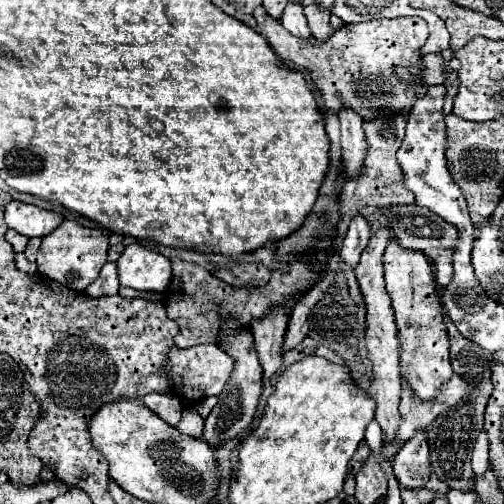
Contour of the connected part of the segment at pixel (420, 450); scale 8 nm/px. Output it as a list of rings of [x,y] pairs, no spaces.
[[[417,430],[417,434],[403,442],[401,450],[393,460],[393,474],[401,486],[423,488],[429,478],[429,444],[427,432]]]

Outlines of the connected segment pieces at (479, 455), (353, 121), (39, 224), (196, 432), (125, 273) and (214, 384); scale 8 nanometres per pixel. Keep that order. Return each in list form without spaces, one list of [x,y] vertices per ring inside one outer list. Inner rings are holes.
[[[481,428],[479,438],[475,442],[475,450],[473,450],[473,472],[477,476],[485,474],[485,468],[489,466],[487,456],[489,456],[489,440],[487,440],[487,432]]]
[[[351,108],[341,110],[341,114],[337,116],[341,122],[341,148],[343,148],[345,170],[351,180],[357,180],[363,166],[363,158],[367,154],[363,120]]]
[[[11,200],[5,206],[5,222],[9,228],[33,238],[33,236],[47,236],[53,228],[63,222],[63,216],[51,210],[37,208],[33,204]]]
[[[195,408],[183,410],[183,416],[181,416],[181,422],[177,424],[177,430],[181,434],[201,438],[201,434],[203,434],[203,418],[201,418],[201,414]]]
[[[135,242],[121,252],[121,258],[117,260],[117,274],[121,286],[163,292],[169,286],[171,262],[165,256]]]
[[[203,344],[203,346],[191,346],[191,348],[171,348],[171,358],[165,364],[165,370],[173,382],[173,392],[177,396],[183,396],[185,402],[197,402],[207,396],[219,396],[231,376],[233,370],[233,358],[223,352],[215,344]]]

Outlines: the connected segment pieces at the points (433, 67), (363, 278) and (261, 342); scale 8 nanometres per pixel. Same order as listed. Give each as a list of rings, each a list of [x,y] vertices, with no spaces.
[[[431,53],[423,57],[423,80],[425,84],[443,84],[445,82],[445,60],[440,53]]]
[[[389,226],[379,228],[371,238],[367,248],[361,252],[359,264],[355,266],[355,276],[359,280],[361,292],[365,296],[367,304],[367,350],[369,358],[373,360],[373,384],[369,388],[369,396],[377,402],[375,410],[375,420],[383,428],[383,444],[395,442],[399,424],[401,424],[401,414],[399,414],[399,402],[401,402],[401,392],[403,392],[403,378],[401,378],[401,366],[399,366],[399,338],[397,338],[397,326],[395,326],[395,316],[391,308],[391,298],[385,290],[385,280],[383,280],[383,252],[389,242]]]
[[[269,314],[261,322],[253,322],[251,334],[255,340],[255,352],[263,368],[263,380],[269,380],[283,364],[283,338],[287,330],[285,314]]]

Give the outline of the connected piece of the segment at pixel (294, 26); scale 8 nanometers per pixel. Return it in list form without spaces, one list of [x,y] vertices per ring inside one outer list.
[[[289,2],[283,10],[281,16],[281,24],[293,34],[293,36],[301,36],[301,38],[309,38],[311,30],[307,26],[307,18],[303,14],[303,6],[297,2]]]

